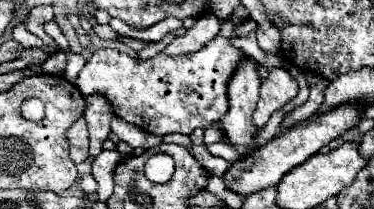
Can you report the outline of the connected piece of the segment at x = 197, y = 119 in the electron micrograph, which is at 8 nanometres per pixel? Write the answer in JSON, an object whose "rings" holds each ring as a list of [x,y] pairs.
{"rings":[[[232,21],[224,23],[218,37],[204,45],[204,49],[180,57],[168,57],[160,53],[142,61],[132,59],[116,47],[98,49],[80,71],[76,87],[82,95],[104,95],[120,119],[154,135],[190,135],[196,127],[206,129],[212,123],[218,123],[228,111],[226,85],[238,61],[242,59],[242,51],[228,43],[228,39],[234,35],[232,27]]]}

